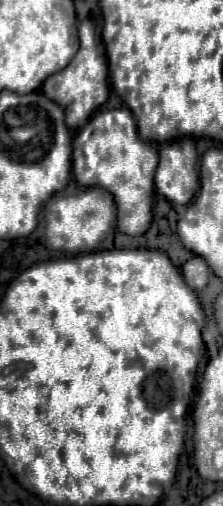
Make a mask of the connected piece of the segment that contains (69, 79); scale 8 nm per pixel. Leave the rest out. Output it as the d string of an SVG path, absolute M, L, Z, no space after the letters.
M92 21L80 23L80 49L66 65L66 69L50 75L44 85L42 93L52 101L58 101L66 113L66 125L70 129L78 129L88 121L99 107L106 102L110 94L109 70L106 59L105 47L96 37Z

